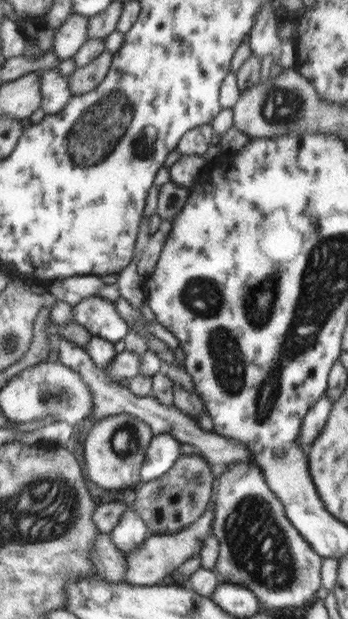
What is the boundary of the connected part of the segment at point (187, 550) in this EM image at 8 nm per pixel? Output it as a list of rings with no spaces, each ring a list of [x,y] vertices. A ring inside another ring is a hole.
[[[210,501],[206,505],[206,510],[196,521],[189,523],[176,533],[166,535],[150,536],[140,544],[140,547],[130,552],[124,552],[126,572],[124,572],[124,582],[136,586],[151,586],[160,583],[163,577],[170,574],[173,569],[180,566],[189,558],[197,555],[202,547],[202,540],[212,533],[212,518],[214,503]]]

